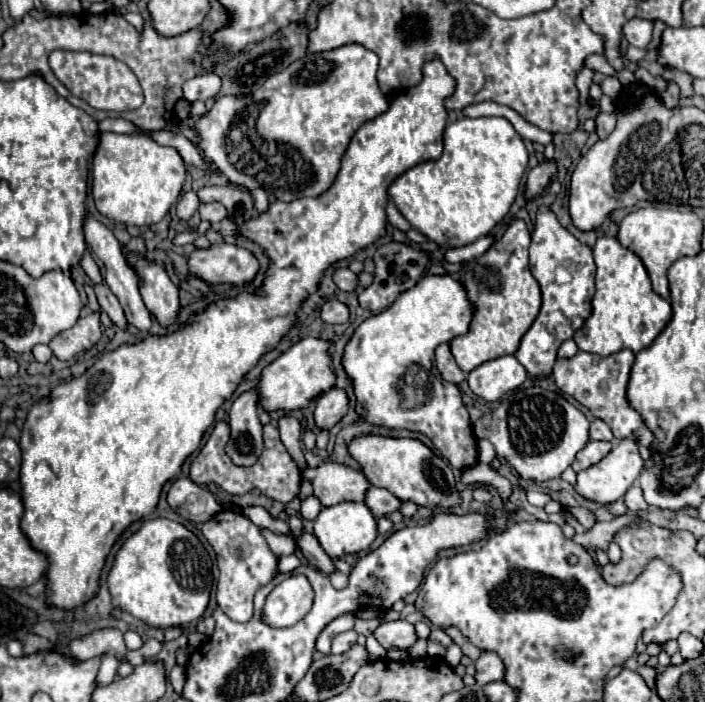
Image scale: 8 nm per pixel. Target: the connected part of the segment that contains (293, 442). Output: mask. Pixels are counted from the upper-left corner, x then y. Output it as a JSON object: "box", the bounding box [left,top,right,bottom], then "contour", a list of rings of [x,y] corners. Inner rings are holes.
{"box":[279,416,307,472],"contour":[[[285,416],[279,420],[279,434],[281,434],[281,442],[285,444],[289,456],[293,458],[293,462],[299,466],[299,470],[303,472],[307,468],[305,464],[305,458],[303,458],[303,450],[301,450],[301,442],[299,442],[299,436],[301,436],[301,426],[299,426],[299,420],[293,418],[293,416]]]}

